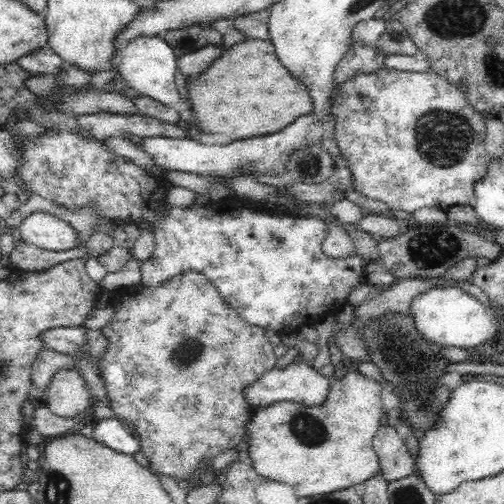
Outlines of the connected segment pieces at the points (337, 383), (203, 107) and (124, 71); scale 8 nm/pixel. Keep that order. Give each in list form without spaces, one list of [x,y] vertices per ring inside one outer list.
[[[348,372],[331,381],[326,400],[318,406],[281,401],[253,408],[244,435],[254,470],[261,477],[289,484],[298,498],[365,482],[380,468],[373,438],[386,411],[380,398],[381,386],[366,375]]]
[[[246,39],[238,44],[235,44],[232,48],[225,50],[224,54],[220,58],[217,58],[211,65],[208,70],[200,72],[200,76],[196,76],[194,79],[186,80],[186,88],[190,95],[190,104],[192,113],[195,117],[198,117],[199,120],[196,120],[196,123],[191,120],[190,122],[197,126],[198,132],[203,132],[206,134],[226,134],[229,136],[232,141],[238,141],[249,139],[252,137],[264,136],[272,134],[272,132],[280,131],[286,129],[291,123],[294,123],[297,119],[300,119],[302,116],[312,113],[313,110],[313,98],[309,94],[308,89],[305,89],[303,84],[299,84],[293,76],[291,76],[290,71],[287,68],[284,68],[284,65],[280,63],[276,53],[274,52],[274,45],[270,39],[258,40],[258,39]]]
[[[140,35],[125,45],[120,56],[120,62],[118,62],[118,69],[124,82],[134,89],[139,96],[150,98],[168,107],[173,107],[180,98],[174,74],[176,72],[177,59],[172,47],[162,36],[148,37]]]

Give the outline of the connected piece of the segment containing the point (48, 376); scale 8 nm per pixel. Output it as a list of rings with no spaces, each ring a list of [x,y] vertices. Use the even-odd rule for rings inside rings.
[[[44,349],[39,355],[36,357],[36,362],[32,364],[31,382],[42,396],[46,397],[49,384],[56,371],[60,369],[76,371],[78,366],[75,358],[56,352],[54,349]]]

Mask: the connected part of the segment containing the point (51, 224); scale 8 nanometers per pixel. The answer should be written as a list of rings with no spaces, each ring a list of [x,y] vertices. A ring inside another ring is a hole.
[[[44,212],[30,213],[20,224],[17,239],[38,248],[60,252],[72,250],[76,244],[76,232],[54,215]]]

